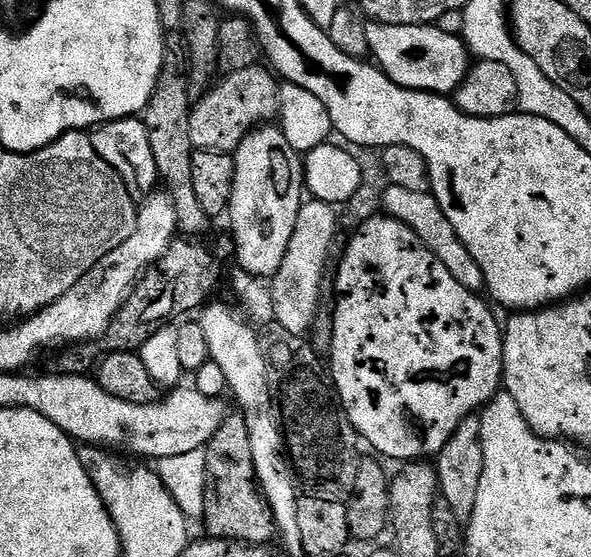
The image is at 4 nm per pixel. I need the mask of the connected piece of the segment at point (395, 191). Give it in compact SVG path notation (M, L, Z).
M389 184L386 189L384 215L406 224L445 263L451 278L455 278L455 282L459 282L459 286L463 286L468 292L480 293L485 288L483 270L479 270L479 262L475 262L475 258L471 258L471 254L467 250L467 246L463 246L459 234L455 234L455 226L451 226L451 222L447 222L447 214L443 214L432 191L403 190L403 186L394 184Z

